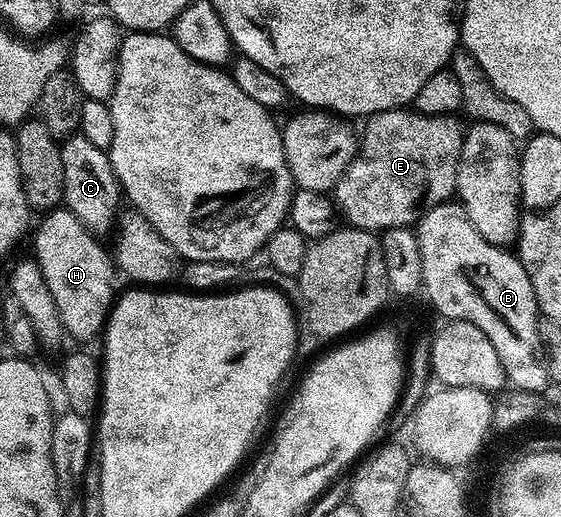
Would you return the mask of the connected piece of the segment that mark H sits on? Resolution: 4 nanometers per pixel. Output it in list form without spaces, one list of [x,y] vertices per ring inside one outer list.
[[[51,209],[40,219],[43,220],[39,228],[38,223],[34,228],[33,257],[39,263],[41,277],[45,277],[45,285],[49,285],[49,293],[53,293],[64,332],[75,339],[91,339],[95,334],[98,336],[104,330],[117,295],[117,290],[111,284],[117,276],[112,256],[72,211]]]

